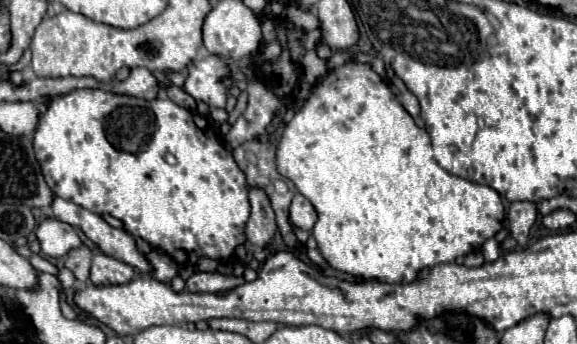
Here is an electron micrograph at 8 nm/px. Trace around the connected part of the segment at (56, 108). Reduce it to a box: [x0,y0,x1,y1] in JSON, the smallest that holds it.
[34,89,250,265]

